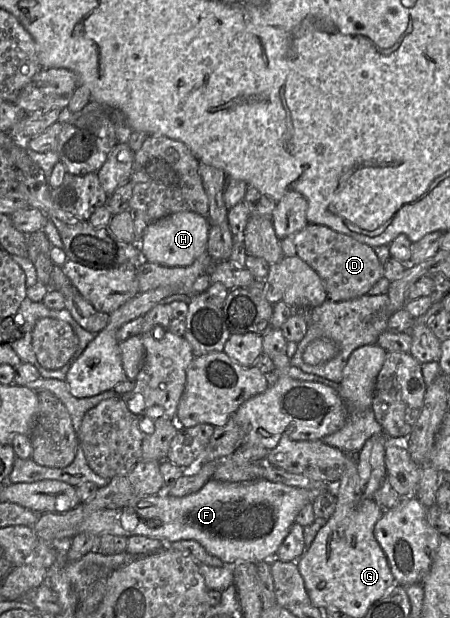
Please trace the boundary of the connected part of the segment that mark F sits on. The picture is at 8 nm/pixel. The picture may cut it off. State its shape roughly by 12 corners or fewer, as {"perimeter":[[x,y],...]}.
{"perimeter":[[266,479],[96,511],[79,533],[275,558],[323,492]]}

